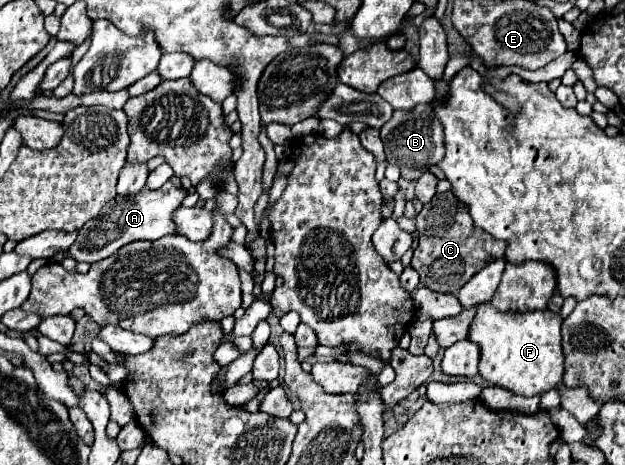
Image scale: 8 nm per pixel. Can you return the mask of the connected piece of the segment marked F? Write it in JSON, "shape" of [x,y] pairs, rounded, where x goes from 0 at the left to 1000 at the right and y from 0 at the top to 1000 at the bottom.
{"shape":[[[784,652],[765,656],[752,695],[749,733],[768,746],[765,802],[784,828],[806,832],[826,849],[851,854],[886,837],[902,806],[899,763],[899,682],[877,665],[870,669],[800,669]]]}

